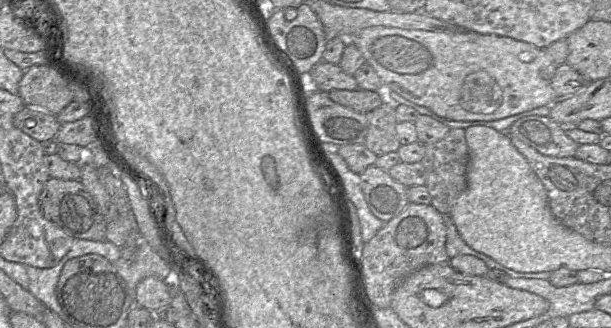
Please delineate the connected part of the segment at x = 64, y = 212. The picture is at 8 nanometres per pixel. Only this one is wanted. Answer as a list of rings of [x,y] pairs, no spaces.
[[[50,177],[40,193],[39,205],[43,216],[47,220],[56,224],[74,239],[106,240],[107,221],[92,195],[80,180],[63,180]]]

